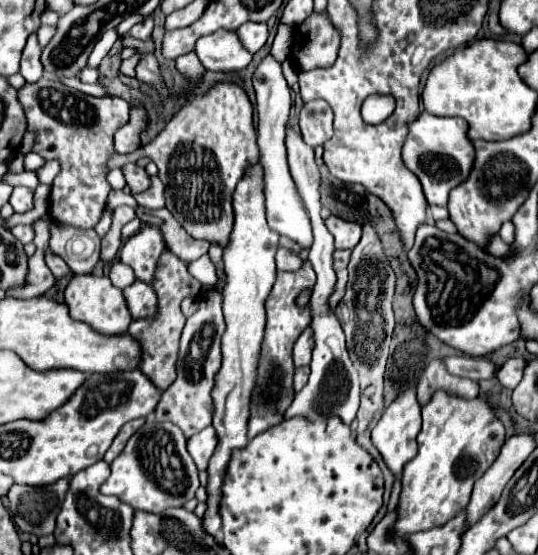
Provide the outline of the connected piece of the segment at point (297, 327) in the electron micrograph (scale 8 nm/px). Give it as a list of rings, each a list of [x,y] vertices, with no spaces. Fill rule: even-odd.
[[[304,261],[304,265],[294,273],[278,271],[276,283],[266,299],[266,331],[264,331],[264,343],[262,343],[262,355],[258,365],[258,383],[252,395],[252,413],[248,421],[248,439],[254,439],[262,431],[268,431],[270,427],[278,425],[282,421],[282,415],[286,407],[294,399],[292,391],[292,377],[294,377],[294,363],[292,363],[292,345],[300,337],[300,333],[310,325],[310,311],[308,307],[298,307],[296,297],[306,287],[314,287],[314,271],[310,267],[310,261]]]

